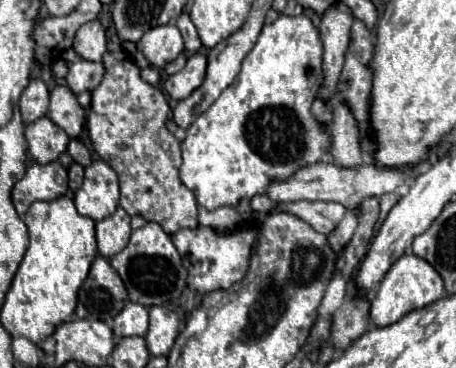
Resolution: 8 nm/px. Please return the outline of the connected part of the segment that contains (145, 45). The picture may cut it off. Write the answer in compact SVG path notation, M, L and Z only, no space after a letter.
M165 24L143 34L139 46L151 66L163 68L183 52L183 38L175 24Z

